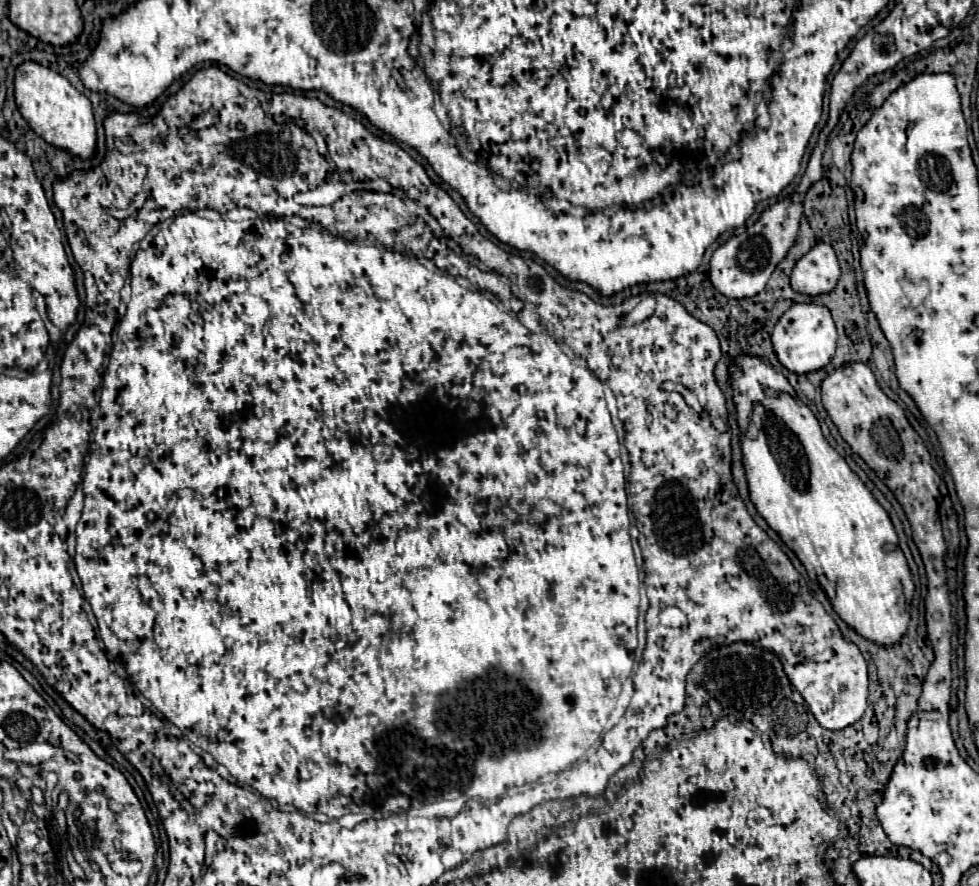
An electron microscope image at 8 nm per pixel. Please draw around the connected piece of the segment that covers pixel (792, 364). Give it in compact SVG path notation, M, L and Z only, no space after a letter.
M795 303L779 317L771 339L773 339L775 355L781 361L781 365L801 375L801 373L817 371L831 361L835 353L837 329L827 307L817 303Z

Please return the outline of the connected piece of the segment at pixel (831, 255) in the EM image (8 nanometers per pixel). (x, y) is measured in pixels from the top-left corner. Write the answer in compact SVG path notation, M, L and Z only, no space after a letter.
M815 243L793 267L791 287L805 295L829 293L839 279L839 263L831 245Z

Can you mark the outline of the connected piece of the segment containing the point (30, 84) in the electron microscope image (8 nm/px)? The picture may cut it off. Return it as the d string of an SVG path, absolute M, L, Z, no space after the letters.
M25 61L15 71L15 103L21 111L23 119L41 135L47 143L55 147L65 147L65 151L73 151L77 157L91 157L95 151L95 119L91 101L79 93L63 75L57 71L43 67L35 61Z

